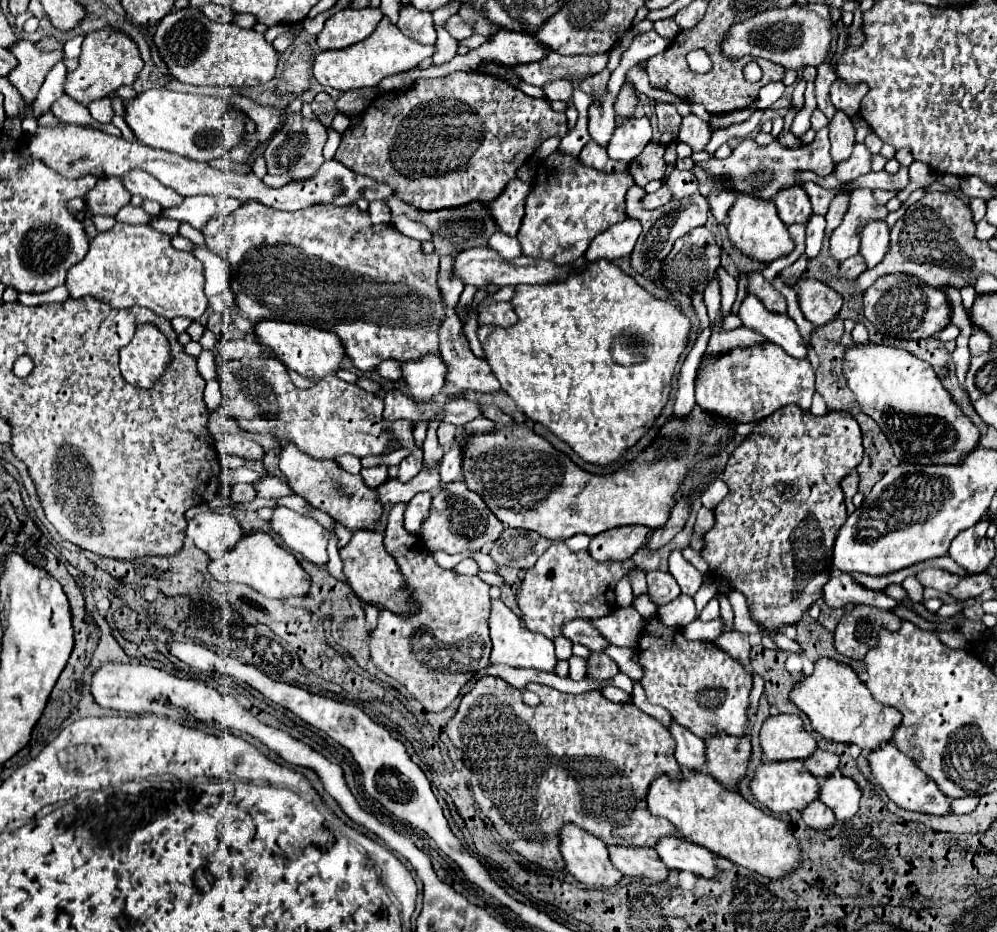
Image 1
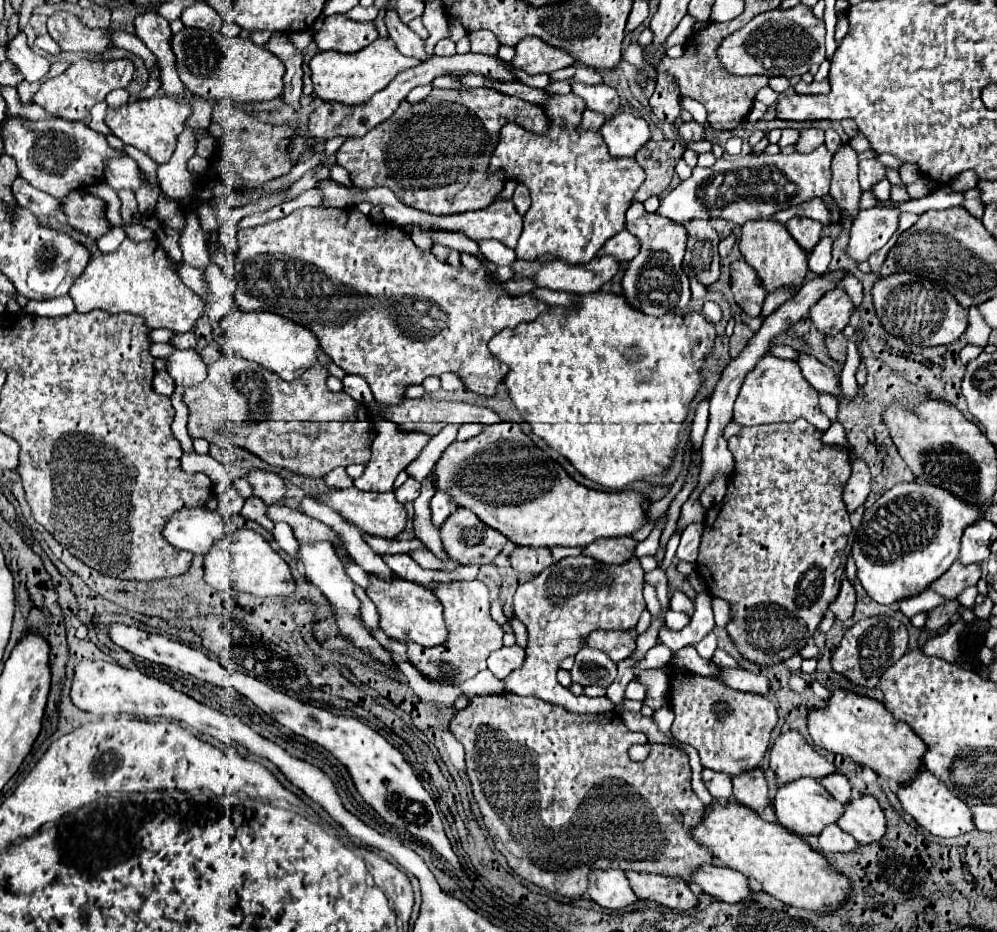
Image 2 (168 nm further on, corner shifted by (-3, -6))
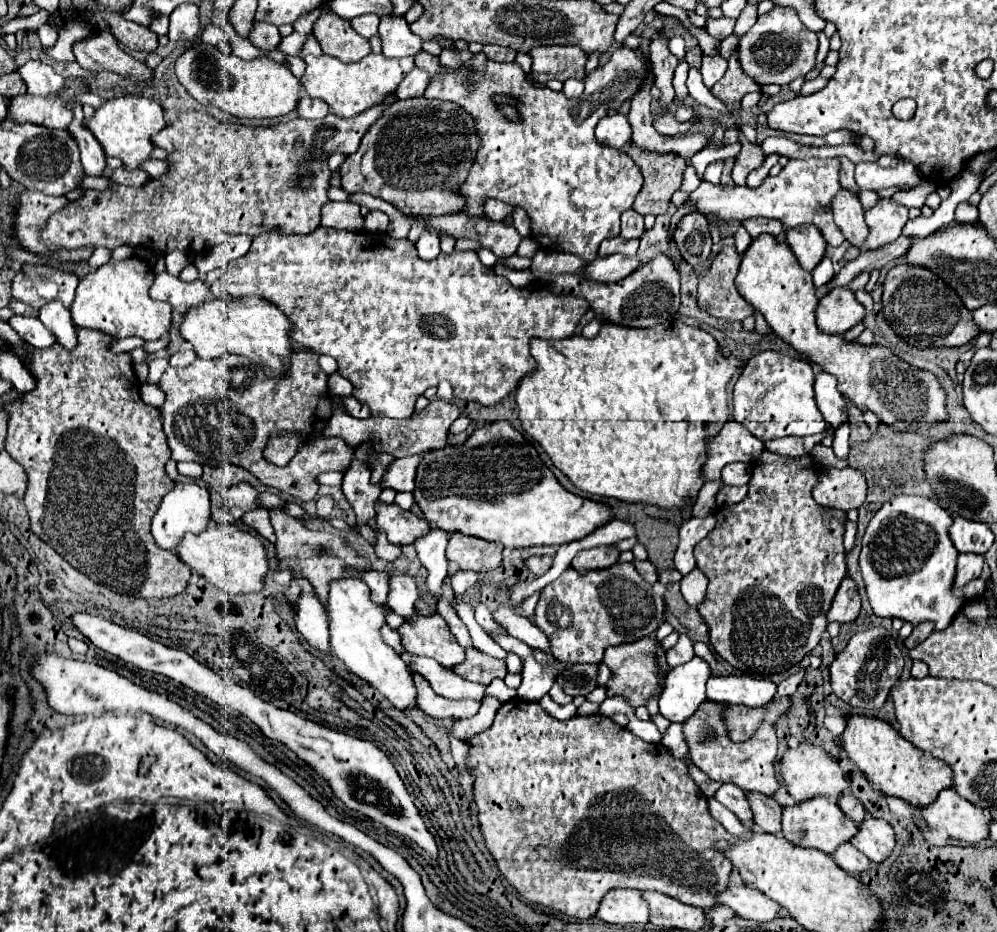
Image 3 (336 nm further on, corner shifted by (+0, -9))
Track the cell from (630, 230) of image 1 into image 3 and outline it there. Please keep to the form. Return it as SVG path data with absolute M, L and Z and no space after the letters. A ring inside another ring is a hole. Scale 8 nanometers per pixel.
M615 236L615 238L601 242L599 256L609 256L609 254L615 254L615 252L619 252L623 256L635 256L637 248L639 248L639 240L627 240L627 238Z

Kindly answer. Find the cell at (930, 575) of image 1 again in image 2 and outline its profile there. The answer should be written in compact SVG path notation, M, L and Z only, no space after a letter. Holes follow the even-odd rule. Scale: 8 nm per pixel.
M954 561L952 567L930 587L932 591L940 593L946 599L956 599L966 587L976 585L980 579L980 565L962 565L960 561Z

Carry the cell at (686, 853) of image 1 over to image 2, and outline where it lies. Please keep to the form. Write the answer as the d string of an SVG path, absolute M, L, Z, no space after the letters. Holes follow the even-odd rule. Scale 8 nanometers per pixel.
M704 865L700 867L692 881L700 885L708 895L724 901L724 903L738 903L744 901L750 891L750 881L742 873L728 869L728 867L716 867L716 865Z

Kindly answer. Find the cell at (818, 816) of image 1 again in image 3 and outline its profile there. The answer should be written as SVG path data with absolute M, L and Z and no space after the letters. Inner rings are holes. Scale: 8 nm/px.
M849 842L841 844L841 846L833 852L833 860L835 860L835 864L837 864L839 868L843 868L845 872L849 872L849 874L853 874L853 876L857 876L859 872L863 872L863 870L869 868L869 858L863 856L863 852L855 850Z

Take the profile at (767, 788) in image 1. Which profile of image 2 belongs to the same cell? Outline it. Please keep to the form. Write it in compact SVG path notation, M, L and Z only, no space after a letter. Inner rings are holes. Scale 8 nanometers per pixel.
M798 779L792 783L786 783L778 789L776 797L774 797L774 811L778 817L778 823L786 829L790 829L796 835L820 835L822 829L826 825L832 825L838 821L838 817L844 813L844 805L840 801L836 801L834 797L830 797L830 793L826 793L826 789L810 779Z

